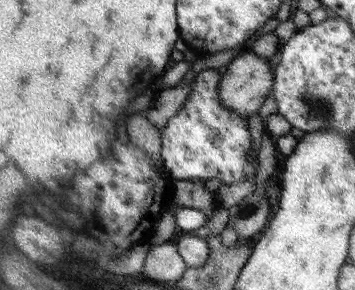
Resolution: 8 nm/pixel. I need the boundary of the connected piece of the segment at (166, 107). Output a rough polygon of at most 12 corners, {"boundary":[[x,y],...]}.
{"boundary":[[191,83],[163,89],[143,110],[162,133],[167,121],[183,108]]}

